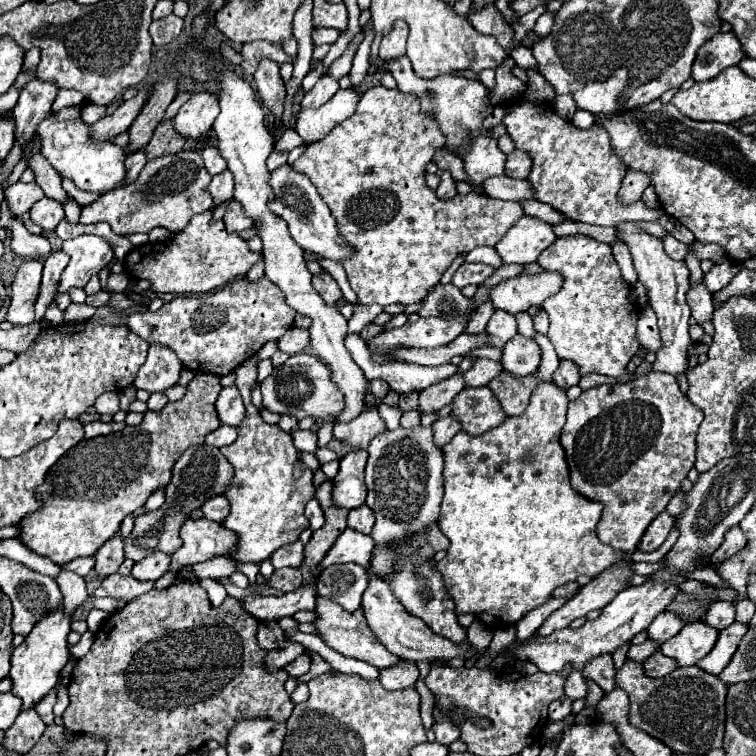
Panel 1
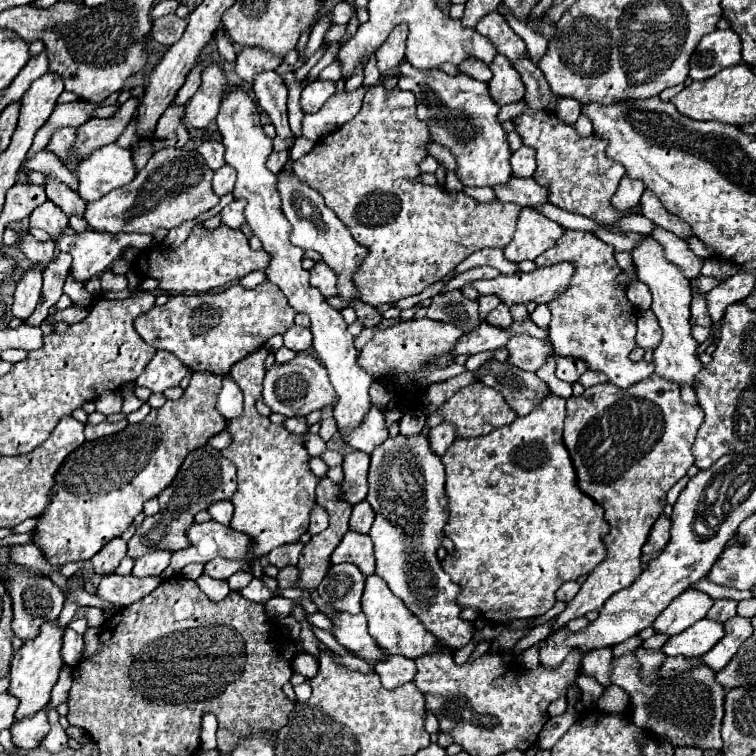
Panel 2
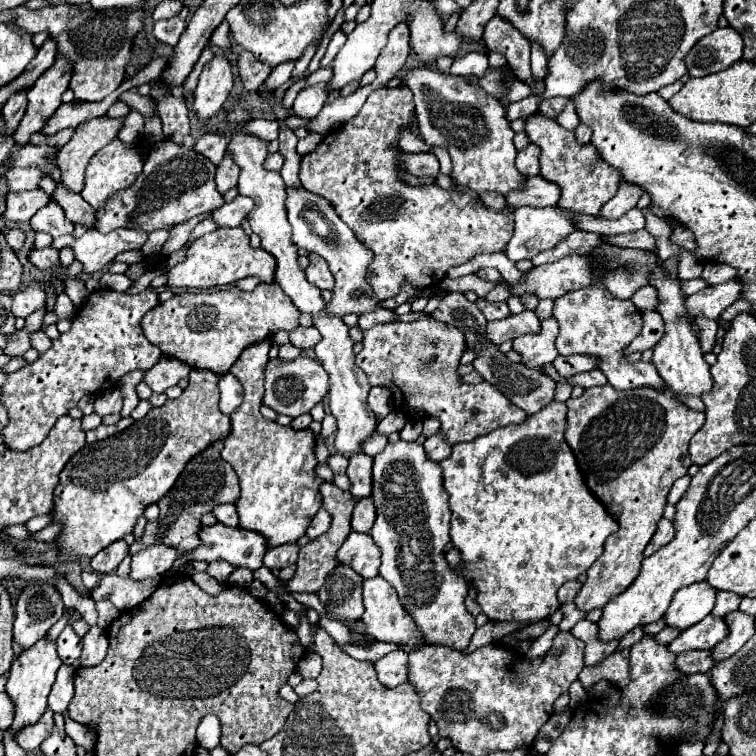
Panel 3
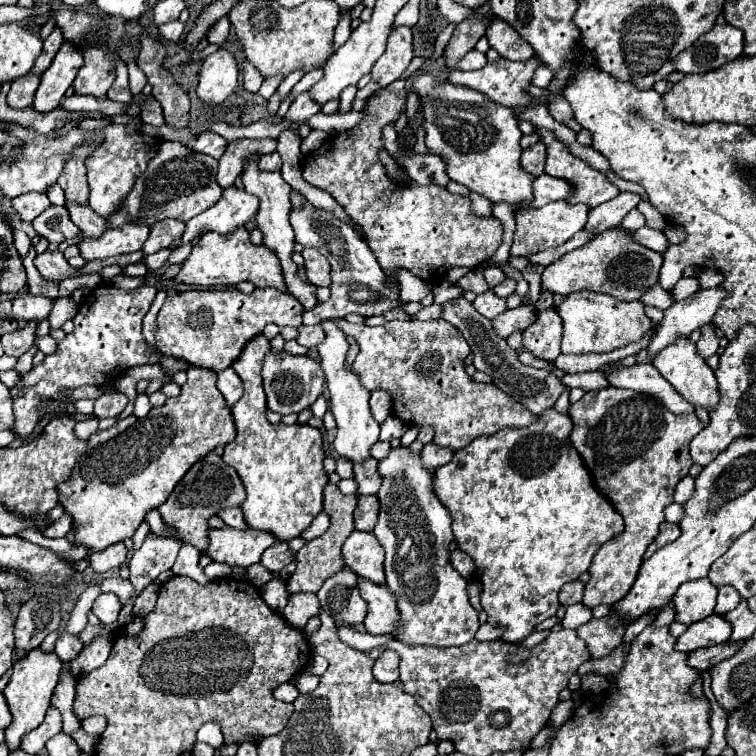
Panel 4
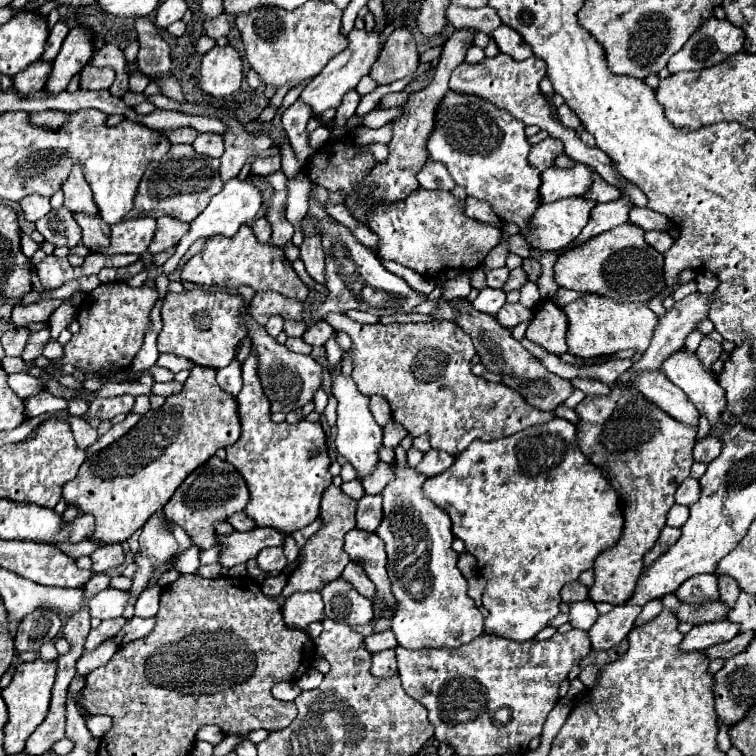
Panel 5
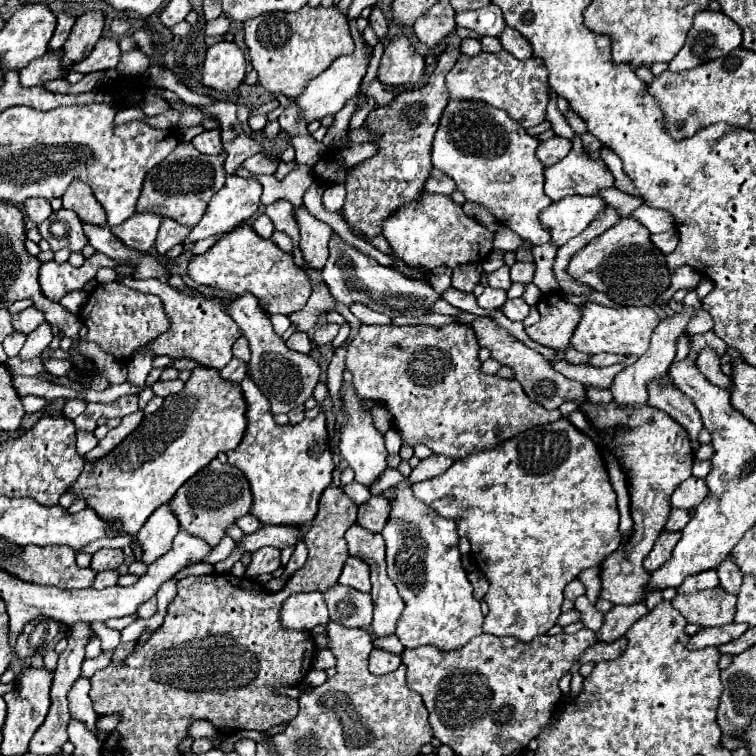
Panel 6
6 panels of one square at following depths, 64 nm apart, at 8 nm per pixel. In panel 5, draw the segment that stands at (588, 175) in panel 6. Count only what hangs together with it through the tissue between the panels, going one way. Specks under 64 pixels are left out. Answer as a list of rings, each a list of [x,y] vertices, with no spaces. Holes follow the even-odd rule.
[[[576,162],[574,168],[548,168],[540,174],[540,200],[542,204],[560,198],[582,196],[592,184],[592,168]]]

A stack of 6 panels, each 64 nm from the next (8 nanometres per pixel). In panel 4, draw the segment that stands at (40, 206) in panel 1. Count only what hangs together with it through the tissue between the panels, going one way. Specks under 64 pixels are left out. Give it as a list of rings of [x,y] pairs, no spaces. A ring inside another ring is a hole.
[[[64,206],[46,208],[44,212],[40,212],[40,216],[36,216],[36,220],[32,220],[32,226],[40,236],[56,244],[72,240],[78,234],[78,228],[70,222],[68,210]]]

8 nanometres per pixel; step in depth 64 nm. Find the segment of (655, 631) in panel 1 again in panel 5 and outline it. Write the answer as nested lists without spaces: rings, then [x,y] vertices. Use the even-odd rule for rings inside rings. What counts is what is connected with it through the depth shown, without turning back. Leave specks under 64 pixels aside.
[[[700,574],[694,576],[692,580],[684,582],[678,590],[676,596],[680,602],[686,604],[706,604],[718,598],[718,580],[714,574]]]

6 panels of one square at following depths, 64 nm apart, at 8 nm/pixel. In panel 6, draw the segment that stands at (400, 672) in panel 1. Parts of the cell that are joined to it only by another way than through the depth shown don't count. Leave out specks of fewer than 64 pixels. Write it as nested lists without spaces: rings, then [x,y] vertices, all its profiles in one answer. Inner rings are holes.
[[[386,650],[370,652],[370,672],[372,674],[388,674],[400,666],[400,656]]]

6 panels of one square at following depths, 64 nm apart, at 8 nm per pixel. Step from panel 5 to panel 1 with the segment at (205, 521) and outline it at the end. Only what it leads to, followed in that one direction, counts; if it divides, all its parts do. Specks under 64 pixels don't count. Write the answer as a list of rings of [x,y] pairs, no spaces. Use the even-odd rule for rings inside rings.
[[[208,444],[188,448],[172,468],[172,480],[166,486],[164,506],[134,518],[134,530],[128,538],[124,538],[124,556],[134,562],[140,562],[142,558],[146,558],[148,552],[166,552],[172,556],[182,544],[178,534],[184,520],[188,520],[190,512],[200,508],[208,498],[212,498],[214,494],[222,494],[230,484],[232,476],[234,476],[234,468],[220,454],[218,448]]]

